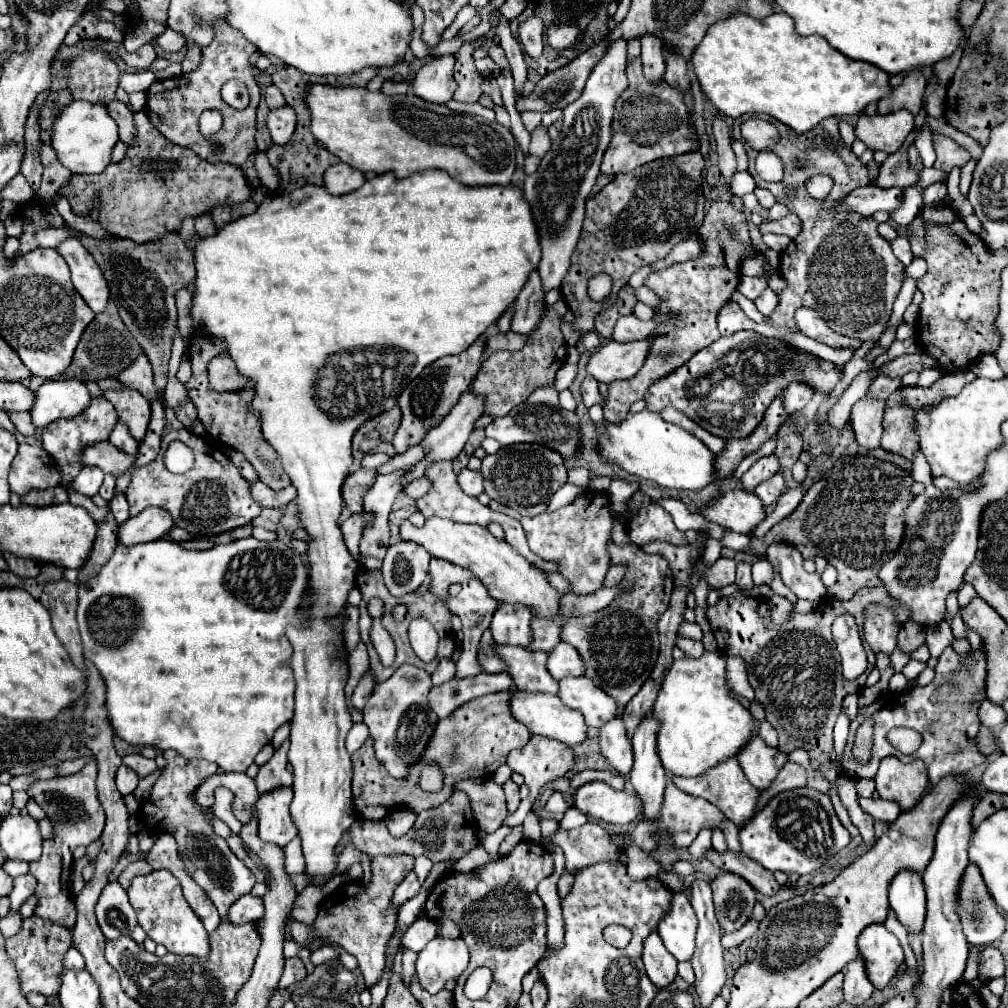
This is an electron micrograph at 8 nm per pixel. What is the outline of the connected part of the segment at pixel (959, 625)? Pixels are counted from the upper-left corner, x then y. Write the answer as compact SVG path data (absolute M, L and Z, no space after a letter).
M946 612L945 620L951 623L952 633L956 639L967 638L966 626L959 613L952 617Z

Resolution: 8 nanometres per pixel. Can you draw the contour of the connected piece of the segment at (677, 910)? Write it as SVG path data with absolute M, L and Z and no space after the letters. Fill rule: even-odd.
M674 894L672 908L668 916L658 926L658 934L666 946L666 950L678 960L690 960L694 952L694 938L696 938L698 920L694 908L686 894Z

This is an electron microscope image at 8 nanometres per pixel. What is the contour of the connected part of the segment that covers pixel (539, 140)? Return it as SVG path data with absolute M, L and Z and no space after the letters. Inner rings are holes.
M538 126L532 132L532 142L530 142L530 152L536 152L536 156L544 156L550 150L550 136L548 136L548 128L546 126Z

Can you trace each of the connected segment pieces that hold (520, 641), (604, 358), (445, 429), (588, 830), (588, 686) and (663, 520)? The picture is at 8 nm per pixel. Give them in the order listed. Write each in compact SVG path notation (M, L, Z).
M500 604L490 624L490 632L496 644L524 648L528 640L532 640L530 620L532 614L522 604Z
M610 340L604 346L600 346L596 354L592 354L586 370L590 376L604 384L610 384L612 380L632 378L644 366L648 352L648 340L636 340L626 344Z
M464 392L458 404L448 414L448 420L444 420L440 428L432 428L432 432L428 432L428 440L424 440L422 446L430 452L426 460L416 464L416 472L412 472L412 476L408 476L408 480L404 480L402 486L406 486L414 478L424 476L424 464L428 464L428 460L456 458L462 452L464 444L468 442L468 436L482 414L484 414L484 398L472 392Z
M588 822L574 830L560 828L552 834L550 842L564 850L566 870L574 874L584 866L617 860L620 856L620 850L610 840L610 834L596 822Z
M586 676L560 680L558 696L566 706L580 710L586 718L586 724L592 728L600 728L606 722L622 716L622 708L618 706L618 702L602 688L594 686Z
M648 504L636 512L632 520L628 520L626 532L630 540L638 546L653 542L654 540L666 540L672 544L686 544L684 532L680 532L672 516L658 504Z

